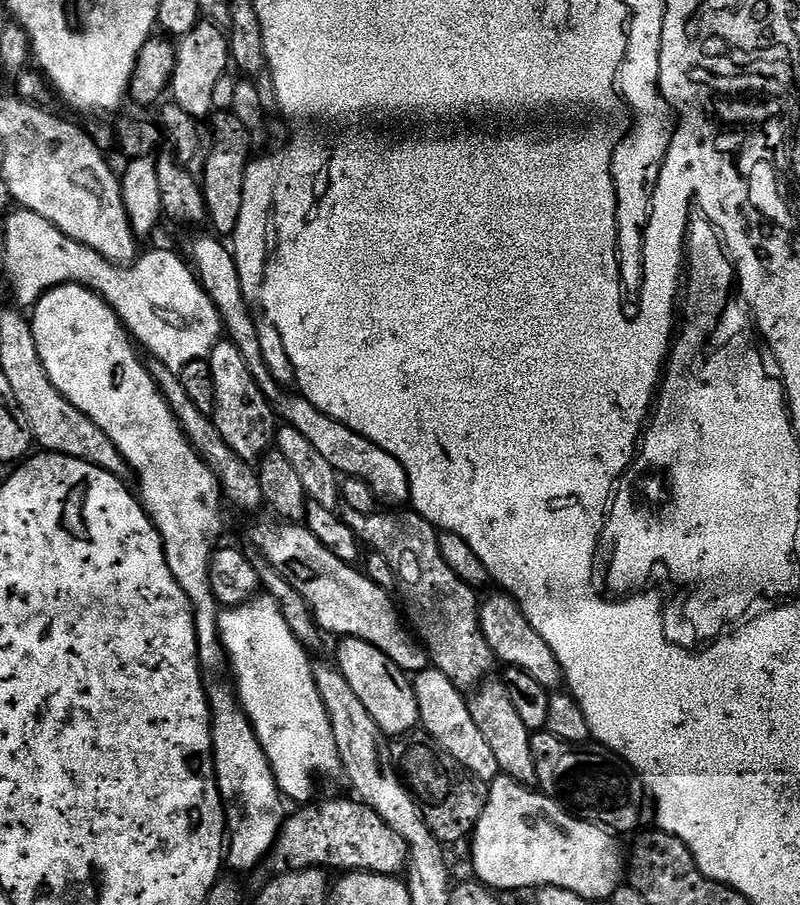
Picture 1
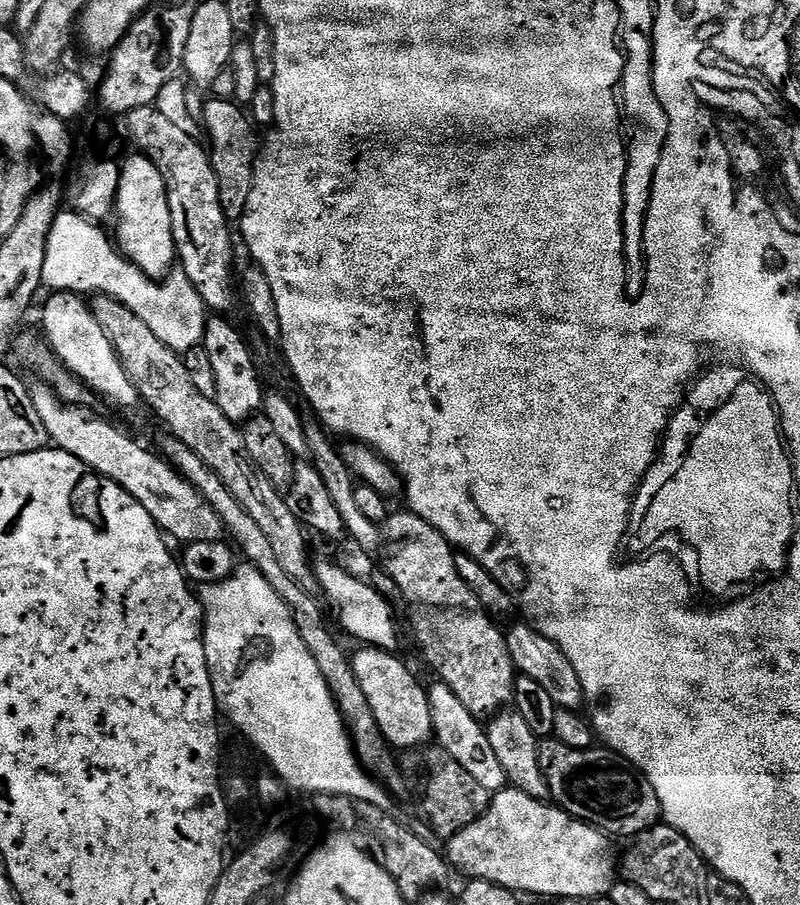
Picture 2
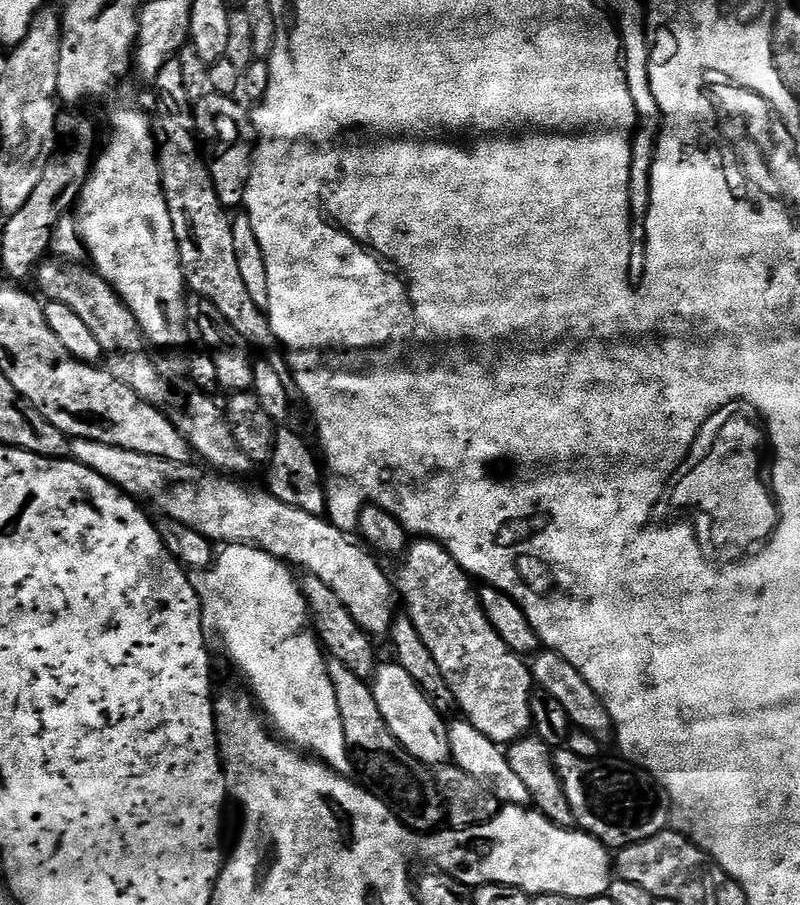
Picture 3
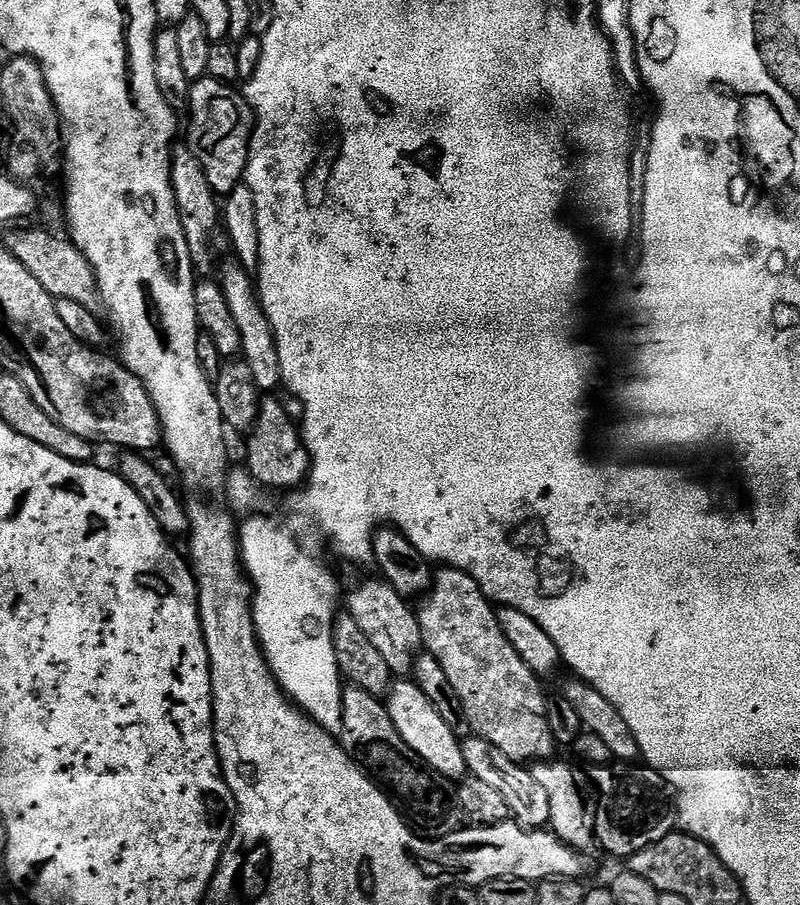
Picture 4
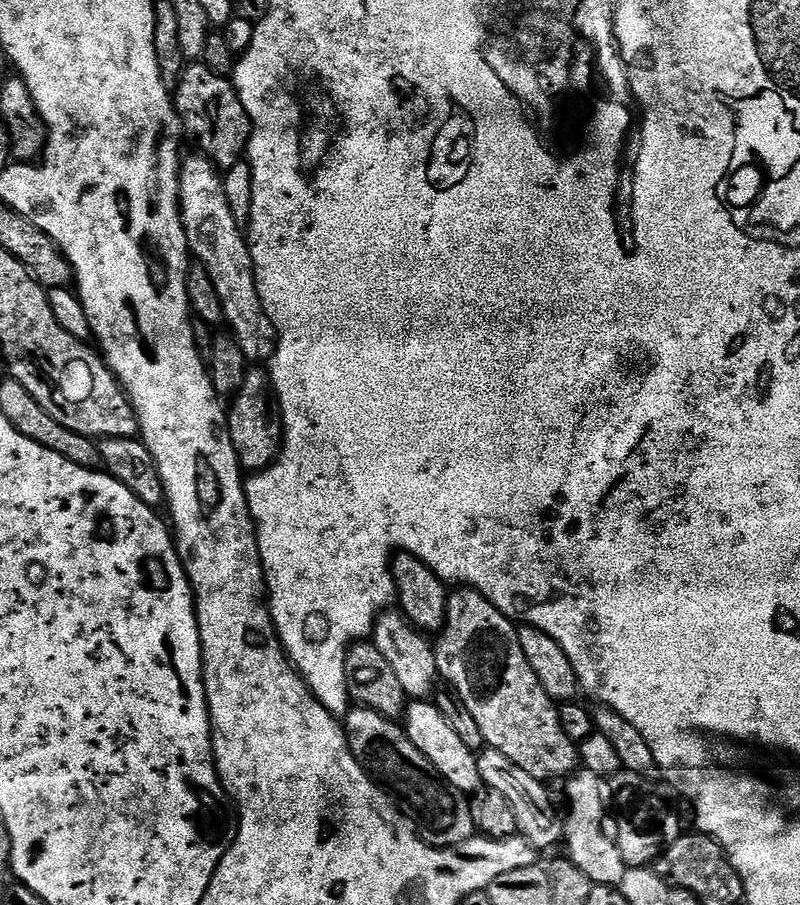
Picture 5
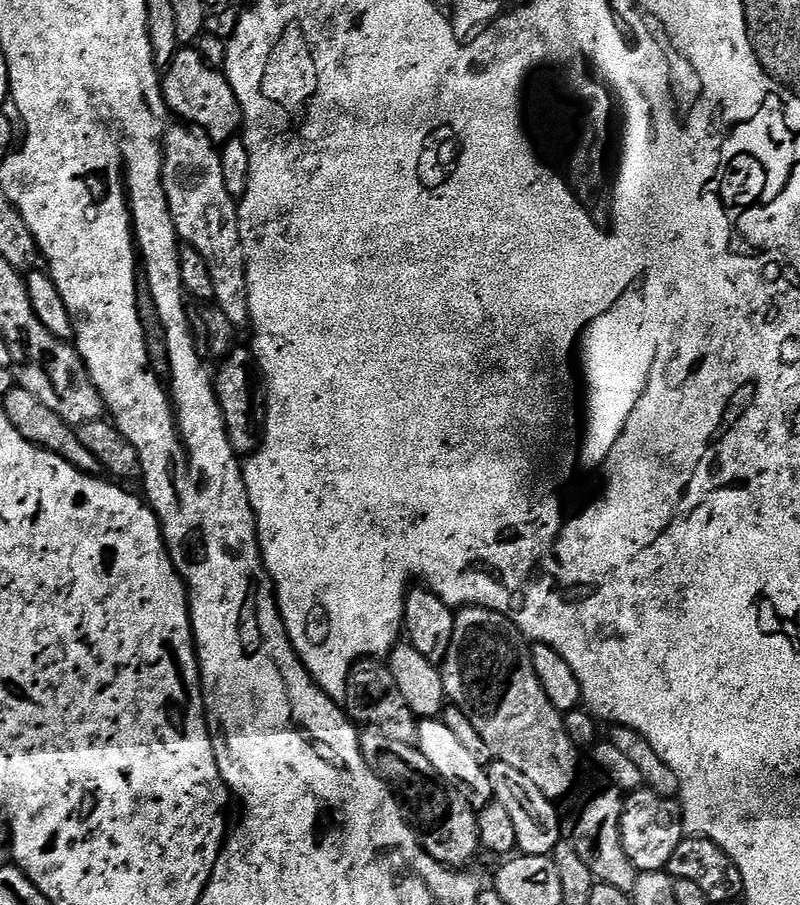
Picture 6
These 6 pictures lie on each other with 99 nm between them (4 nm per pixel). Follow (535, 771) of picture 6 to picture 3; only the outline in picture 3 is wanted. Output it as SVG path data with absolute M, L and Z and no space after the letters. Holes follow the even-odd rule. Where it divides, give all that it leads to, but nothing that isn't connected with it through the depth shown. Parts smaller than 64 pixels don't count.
M416 538L409 543L406 551L399 557L400 565L394 571L394 583L399 599L406 607L406 615L414 622L414 630L426 642L426 650L430 650L434 662L438 662L442 670L442 678L446 678L450 690L454 690L456 707L463 719L469 720L486 738L495 744L507 746L532 732L532 715L530 714L530 698L534 691L534 681L529 665L521 657L498 638L498 630L490 626L490 618L480 605L480 593L473 577L454 562L454 558L436 540Z

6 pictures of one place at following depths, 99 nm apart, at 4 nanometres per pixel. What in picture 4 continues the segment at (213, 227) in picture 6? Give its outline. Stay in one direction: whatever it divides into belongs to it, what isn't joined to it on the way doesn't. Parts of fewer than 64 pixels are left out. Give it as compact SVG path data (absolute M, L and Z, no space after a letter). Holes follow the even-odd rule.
M229 258L220 268L218 283L226 300L226 306L234 318L234 326L238 326L240 335L240 356L250 366L250 374L261 393L272 394L281 387L280 363L276 349L276 336L272 333L270 322L266 318L264 308L260 305L260 297L254 287L254 280L249 271L235 259Z

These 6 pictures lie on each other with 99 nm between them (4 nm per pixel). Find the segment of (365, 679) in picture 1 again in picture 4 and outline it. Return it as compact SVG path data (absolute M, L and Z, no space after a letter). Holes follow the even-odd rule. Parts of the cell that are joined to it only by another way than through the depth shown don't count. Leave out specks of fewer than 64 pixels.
M404 678L393 683L387 693L386 703L398 734L402 734L406 746L410 746L410 750L414 750L414 754L418 754L418 758L422 758L424 763L432 767L438 776L443 776L445 781L459 782L465 779L468 767L461 737L456 736L454 730L450 730L450 726L446 726L446 722L442 722L442 714L438 714L438 710L434 710L434 706L430 706L430 698L426 698L426 694L422 694L422 690L415 682Z

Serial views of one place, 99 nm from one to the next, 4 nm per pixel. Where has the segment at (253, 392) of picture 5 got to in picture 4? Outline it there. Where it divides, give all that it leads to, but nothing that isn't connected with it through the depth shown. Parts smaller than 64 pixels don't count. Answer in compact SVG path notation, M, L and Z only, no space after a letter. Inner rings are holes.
M264 394L260 397L260 409L256 415L256 421L251 432L247 433L246 440L248 445L245 446L244 452L248 455L246 467L252 477L256 479L257 485L268 488L292 488L288 490L296 490L307 481L310 461L308 452L304 448L301 429L294 421L288 417L288 412L284 409L284 404L279 400L279 395Z

